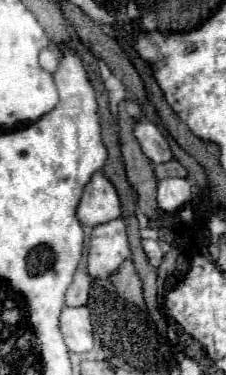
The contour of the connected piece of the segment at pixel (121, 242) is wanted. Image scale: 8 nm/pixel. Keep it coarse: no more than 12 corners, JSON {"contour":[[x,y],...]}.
{"contour":[[118,217],[90,235],[88,273],[110,279],[130,257]]}

